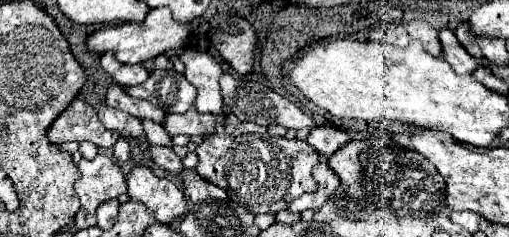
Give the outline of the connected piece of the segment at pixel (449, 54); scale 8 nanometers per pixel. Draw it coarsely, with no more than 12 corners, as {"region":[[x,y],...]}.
{"region":[[450,28],[438,32],[444,60],[458,74],[472,74],[472,58]]}

